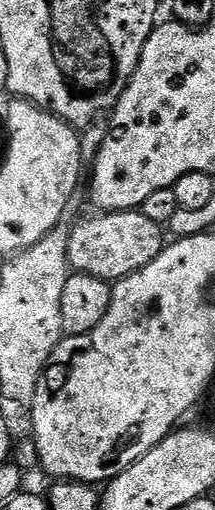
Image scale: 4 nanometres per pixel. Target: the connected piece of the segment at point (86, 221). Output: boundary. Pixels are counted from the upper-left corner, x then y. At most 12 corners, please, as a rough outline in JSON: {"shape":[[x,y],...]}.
{"shape":[[141,209],[94,212],[69,269],[113,284],[156,260],[163,227]]}

